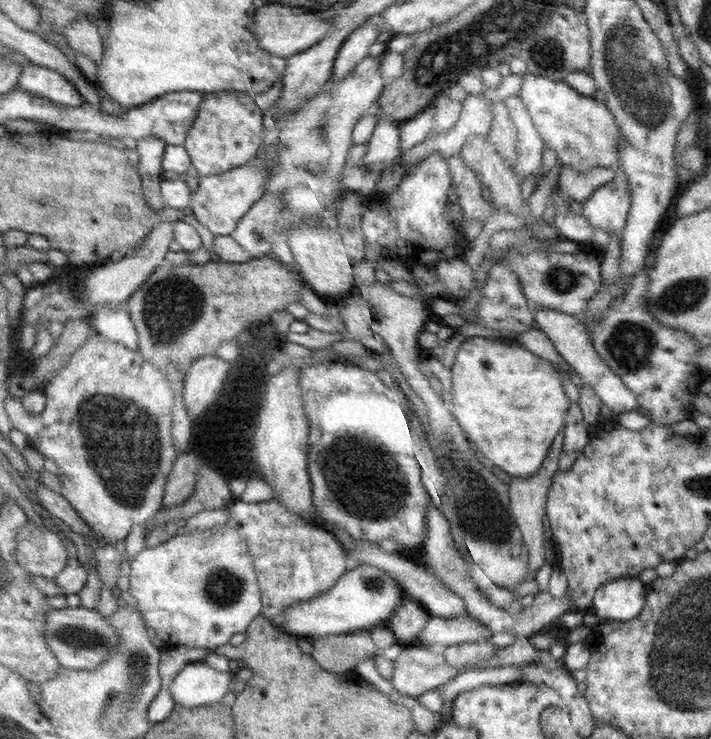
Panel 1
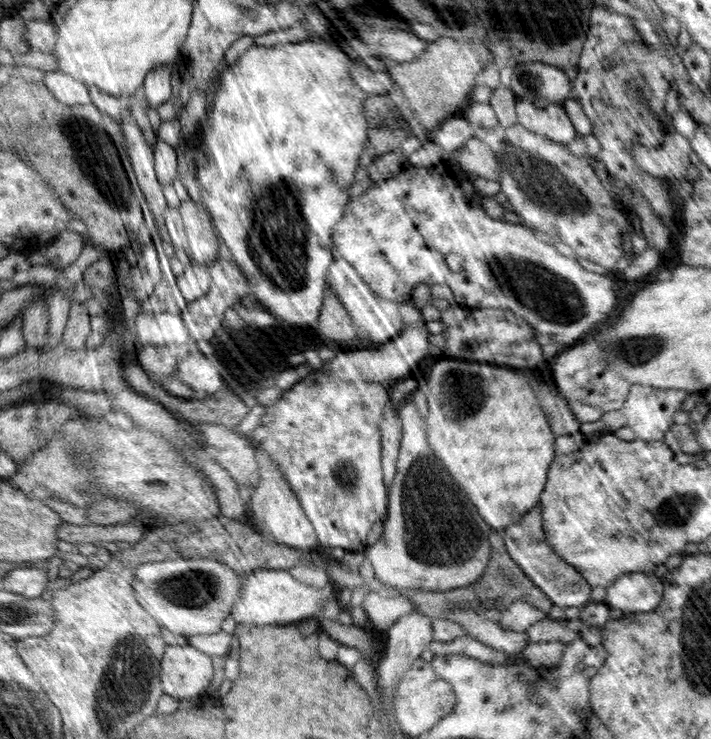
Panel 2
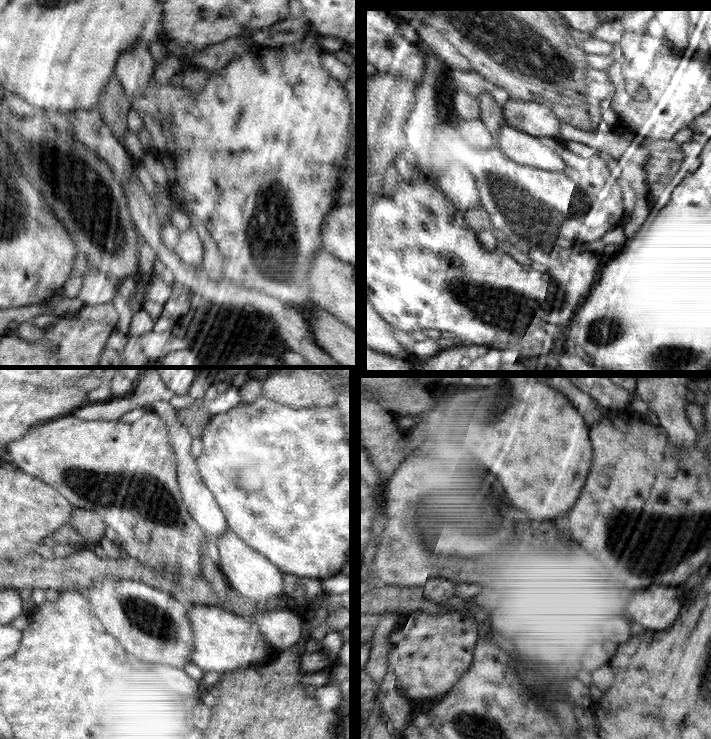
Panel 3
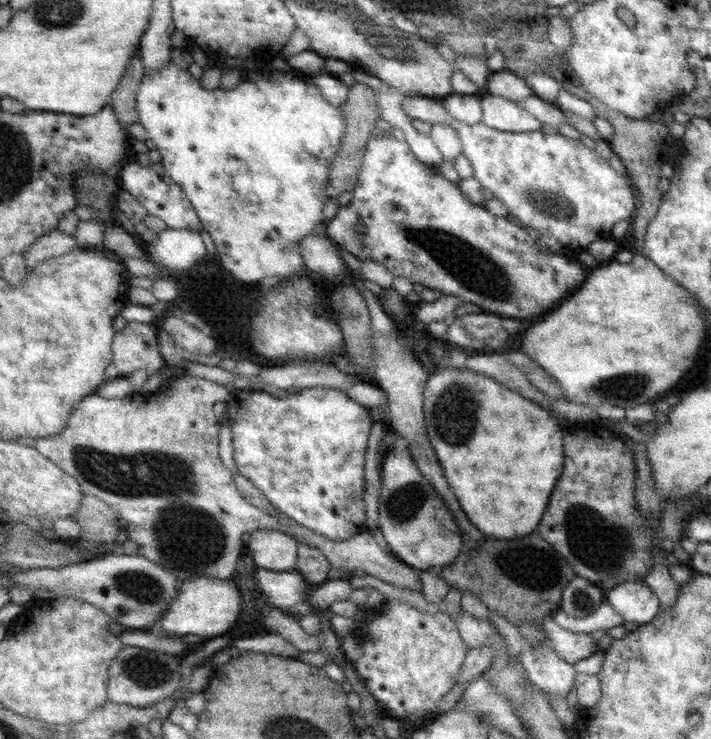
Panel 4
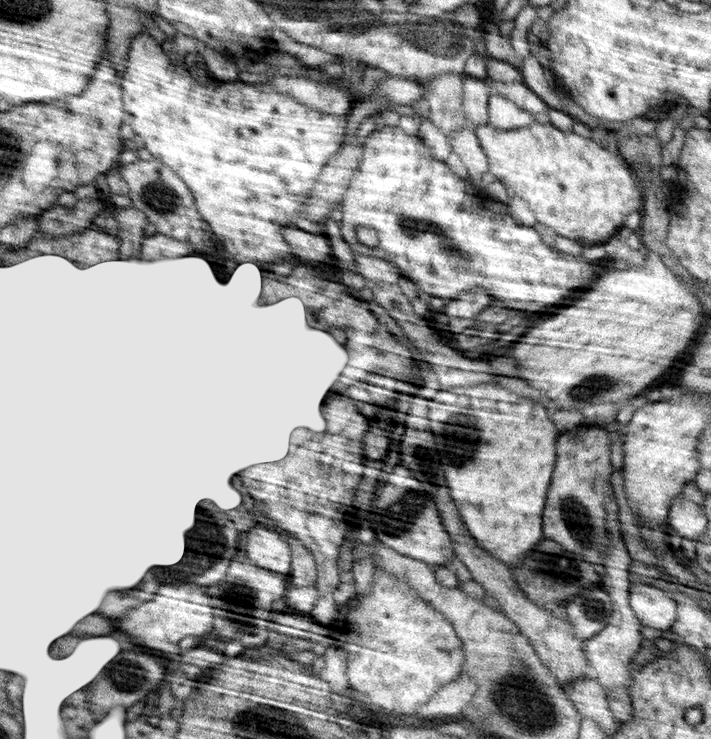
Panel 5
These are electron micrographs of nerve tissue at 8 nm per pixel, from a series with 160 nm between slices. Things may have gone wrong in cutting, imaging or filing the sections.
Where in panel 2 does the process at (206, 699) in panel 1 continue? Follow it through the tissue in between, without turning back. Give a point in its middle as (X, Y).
(187, 672)

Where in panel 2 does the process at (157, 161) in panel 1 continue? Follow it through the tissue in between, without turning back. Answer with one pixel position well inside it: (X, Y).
(158, 86)

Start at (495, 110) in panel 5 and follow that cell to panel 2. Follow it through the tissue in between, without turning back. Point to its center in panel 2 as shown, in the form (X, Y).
(555, 124)

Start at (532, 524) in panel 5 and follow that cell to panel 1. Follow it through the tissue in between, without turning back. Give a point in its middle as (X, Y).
(512, 402)

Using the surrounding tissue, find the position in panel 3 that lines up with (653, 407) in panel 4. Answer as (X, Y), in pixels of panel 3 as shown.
(672, 389)

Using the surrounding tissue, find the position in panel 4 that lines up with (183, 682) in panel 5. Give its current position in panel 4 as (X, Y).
(189, 683)

